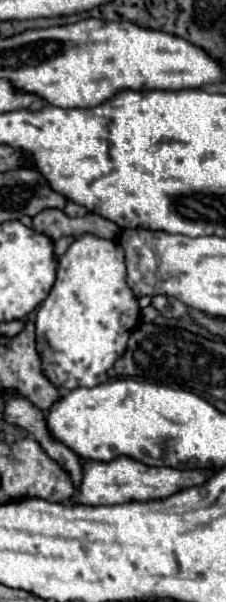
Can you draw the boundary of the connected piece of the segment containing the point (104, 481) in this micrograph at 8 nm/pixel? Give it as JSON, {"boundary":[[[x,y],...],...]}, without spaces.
{"boundary":[[[116,457],[112,461],[92,461],[92,459],[80,459],[84,477],[80,487],[76,489],[74,497],[70,497],[72,503],[84,503],[84,505],[116,505],[116,503],[128,503],[128,501],[152,501],[152,499],[164,499],[180,489],[188,489],[194,485],[202,485],[208,477],[204,471],[180,471],[170,467],[148,467],[132,457]]]}

